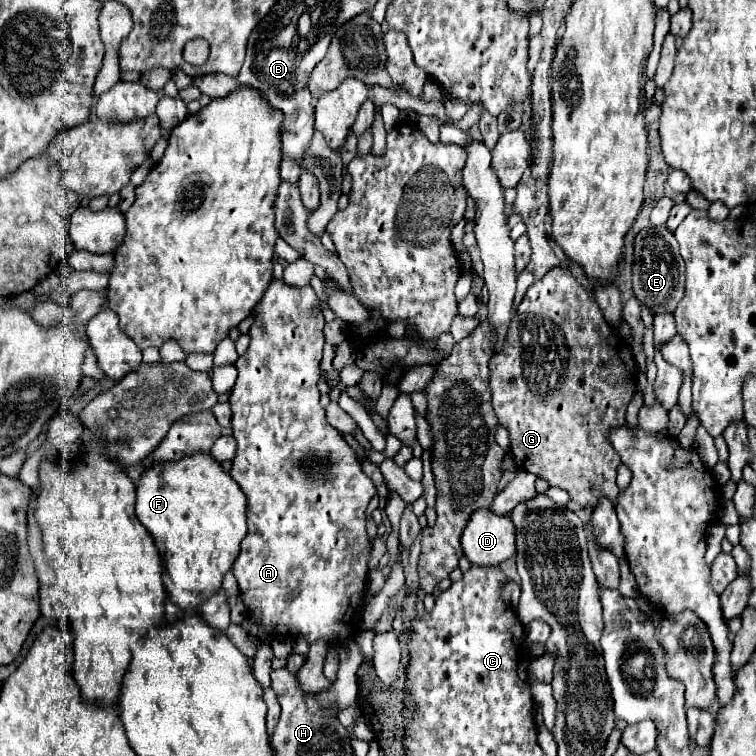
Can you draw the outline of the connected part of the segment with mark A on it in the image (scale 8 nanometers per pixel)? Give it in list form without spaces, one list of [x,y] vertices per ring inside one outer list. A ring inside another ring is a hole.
[[[272,279],[272,287],[268,287],[260,307],[254,311],[256,319],[248,333],[250,347],[236,361],[238,381],[232,389],[230,405],[238,451],[230,475],[248,499],[248,533],[242,539],[232,573],[250,621],[266,627],[276,637],[304,637],[308,645],[320,639],[340,645],[360,629],[368,561],[374,545],[374,539],[366,533],[364,513],[376,495],[376,487],[362,471],[344,435],[326,421],[326,411],[320,405],[316,385],[320,379],[325,319],[316,303],[312,287],[290,287],[282,279]],[[292,593],[296,595],[288,601]]]

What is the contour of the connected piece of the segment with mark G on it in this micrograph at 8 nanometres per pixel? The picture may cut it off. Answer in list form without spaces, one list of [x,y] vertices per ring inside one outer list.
[[[552,267],[542,279],[538,279],[524,295],[522,303],[518,305],[518,309],[512,313],[512,321],[510,321],[510,327],[508,327],[508,343],[504,343],[504,351],[500,351],[500,357],[492,357],[490,361],[490,389],[492,389],[492,405],[494,405],[494,411],[498,415],[498,421],[500,425],[504,425],[510,433],[510,451],[514,455],[514,461],[520,469],[524,471],[530,471],[534,473],[536,477],[542,477],[546,479],[550,485],[556,485],[556,487],[562,487],[564,491],[570,493],[572,501],[576,501],[580,507],[596,507],[600,503],[602,497],[610,499],[616,507],[618,503],[618,495],[620,495],[620,489],[616,485],[616,471],[620,467],[620,455],[612,449],[612,445],[608,443],[606,439],[606,431],[612,427],[612,425],[624,425],[626,423],[626,409],[636,393],[636,381],[638,381],[638,367],[636,367],[636,361],[634,361],[634,355],[632,355],[632,349],[628,347],[626,341],[622,343],[614,343],[612,337],[614,337],[614,329],[608,327],[608,323],[604,321],[604,315],[602,311],[598,309],[598,305],[594,303],[594,297],[592,293],[588,293],[578,281],[576,277],[570,273],[568,267]]]

